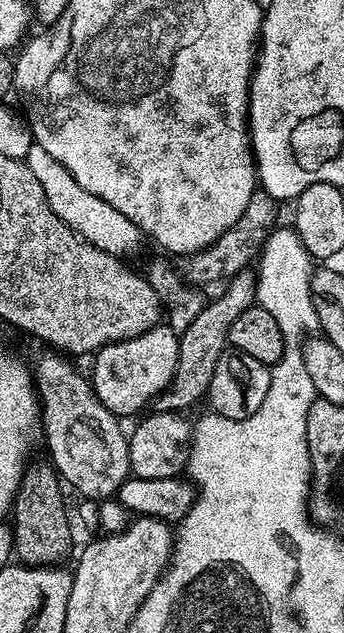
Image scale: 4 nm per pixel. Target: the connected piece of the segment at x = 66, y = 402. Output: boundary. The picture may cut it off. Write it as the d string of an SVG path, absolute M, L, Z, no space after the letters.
M47 353L51 355L43 355L39 359L39 364L36 367L33 367L33 382L35 385L35 390L39 397L39 405L41 408L41 435L45 440L47 438L47 451L51 456L49 456L50 462L53 464L56 471L59 472L59 478L64 479L65 481L69 481L70 484L74 486L81 494L83 499L94 499L96 501L104 501L103 499L107 499L116 494L118 492L119 486L121 486L131 475L131 462L129 461L129 445L127 444L127 440L129 438L128 432L123 431L123 427L120 420L117 418L115 414L111 410L107 408L105 404L97 397L97 393L95 392L95 388L92 387L90 378L86 374L83 375L78 371L77 368L74 367L72 360L70 358L64 357L59 353Z

